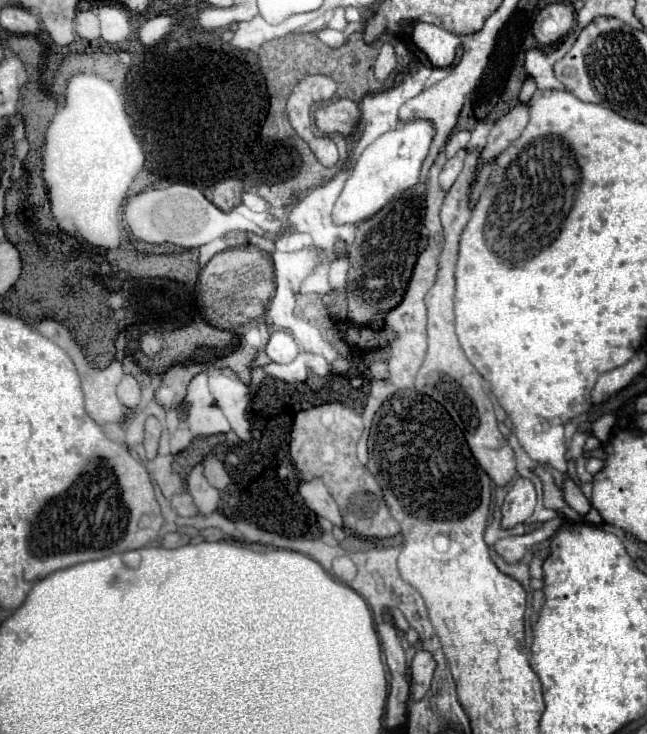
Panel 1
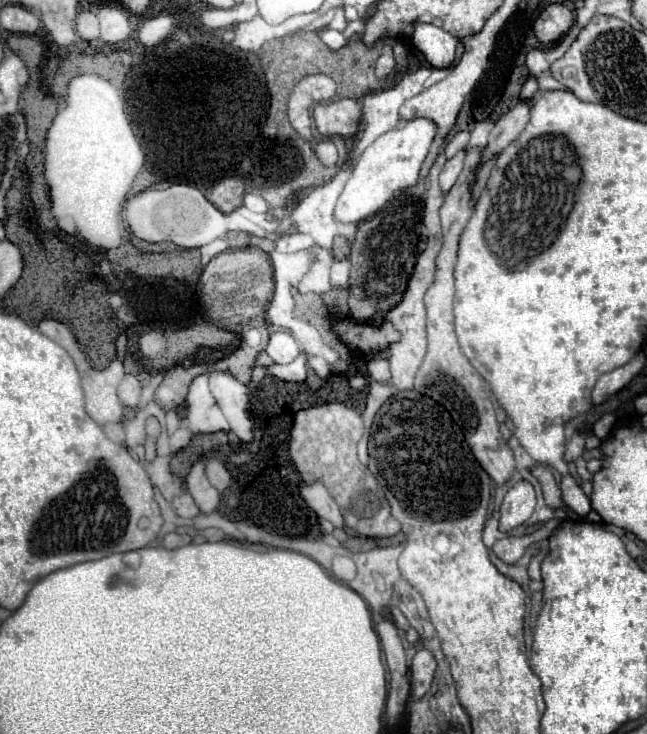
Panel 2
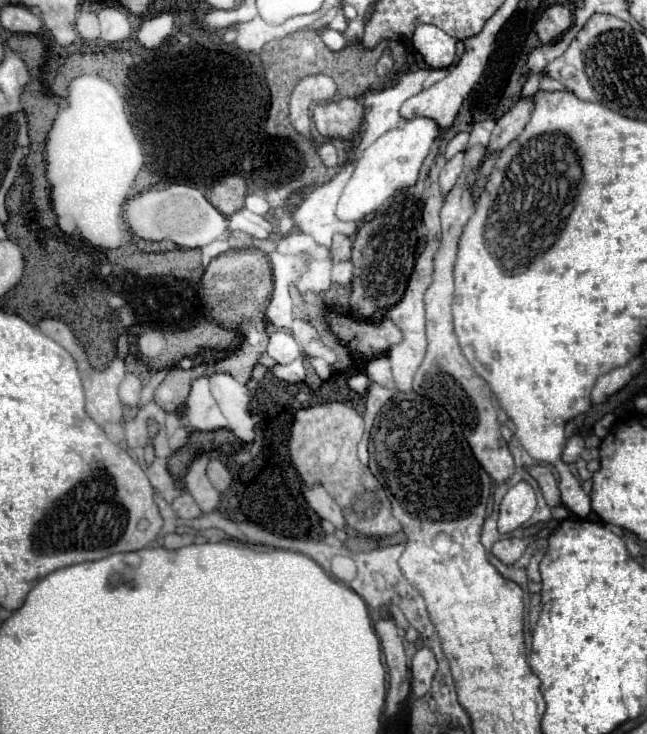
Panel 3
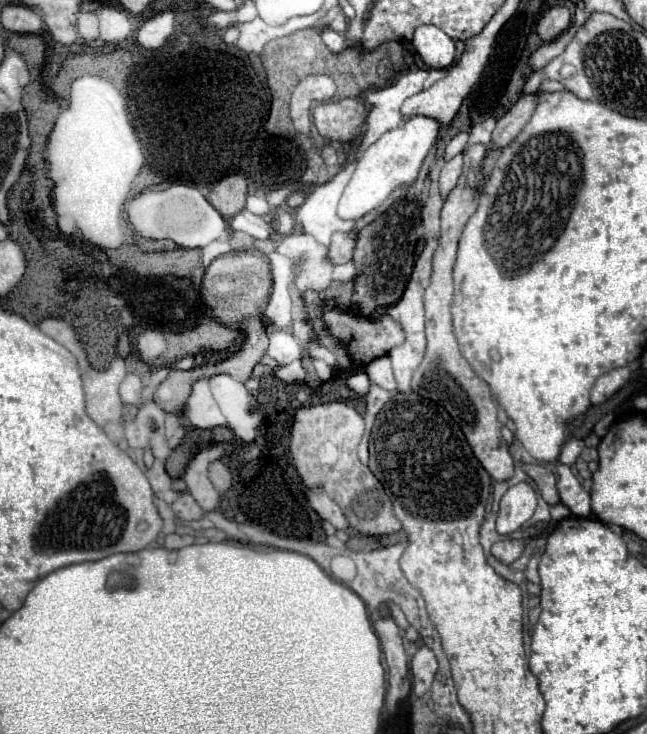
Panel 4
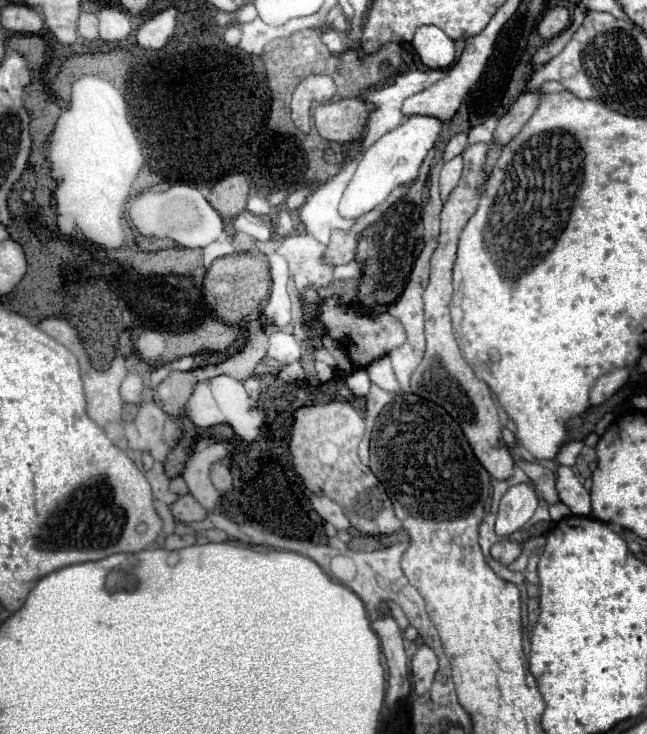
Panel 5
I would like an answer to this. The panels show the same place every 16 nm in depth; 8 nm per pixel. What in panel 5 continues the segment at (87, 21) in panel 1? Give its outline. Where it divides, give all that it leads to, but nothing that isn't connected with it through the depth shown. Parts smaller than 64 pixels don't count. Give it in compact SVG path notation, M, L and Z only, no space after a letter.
M82 12L80 20L78 20L78 30L80 36L86 40L96 40L98 38L98 20L94 14L90 12Z

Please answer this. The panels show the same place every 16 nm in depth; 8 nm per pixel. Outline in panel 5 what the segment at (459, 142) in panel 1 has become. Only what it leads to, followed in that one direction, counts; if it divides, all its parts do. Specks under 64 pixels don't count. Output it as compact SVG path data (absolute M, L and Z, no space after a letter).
M456 134L450 142L448 142L448 146L446 146L446 152L444 152L444 160L448 162L448 160L452 160L454 156L458 156L464 148L466 148L466 144L468 144L468 134Z

